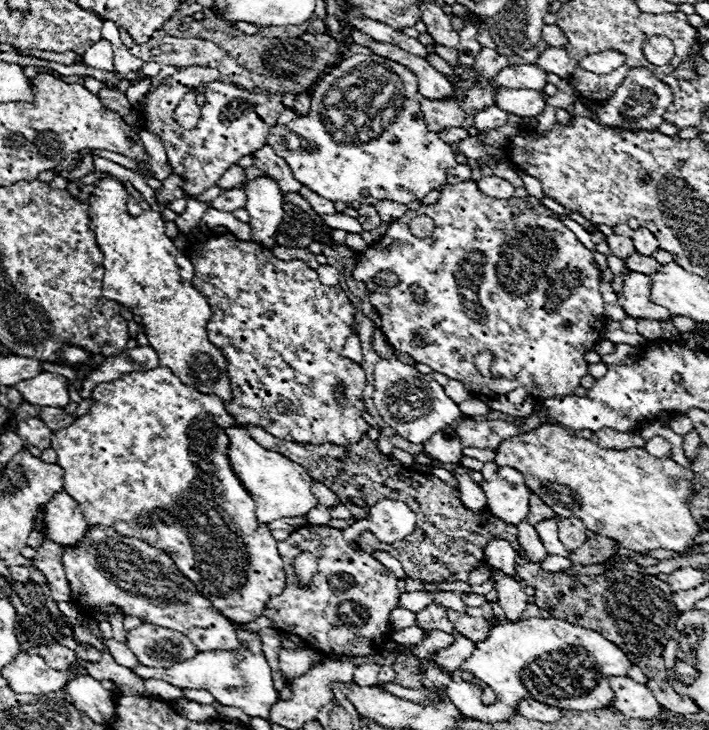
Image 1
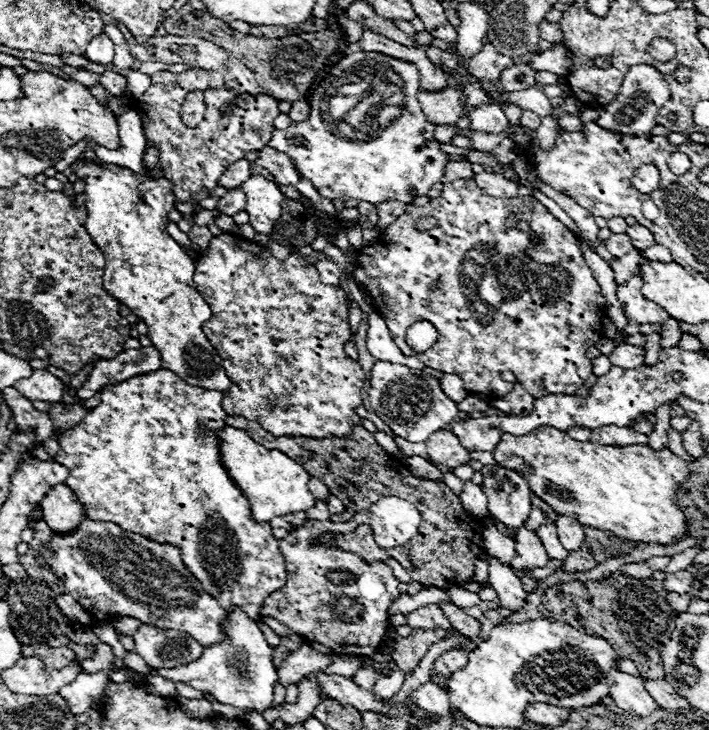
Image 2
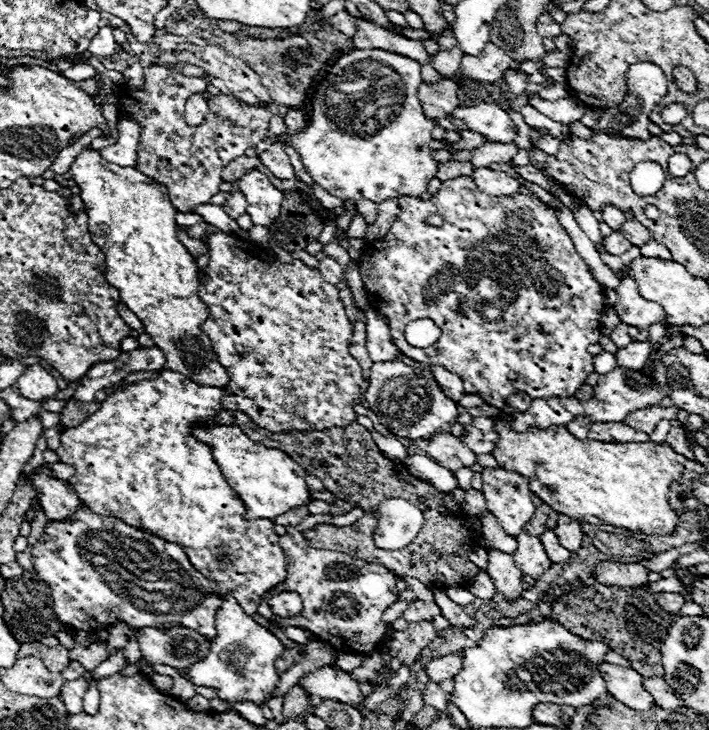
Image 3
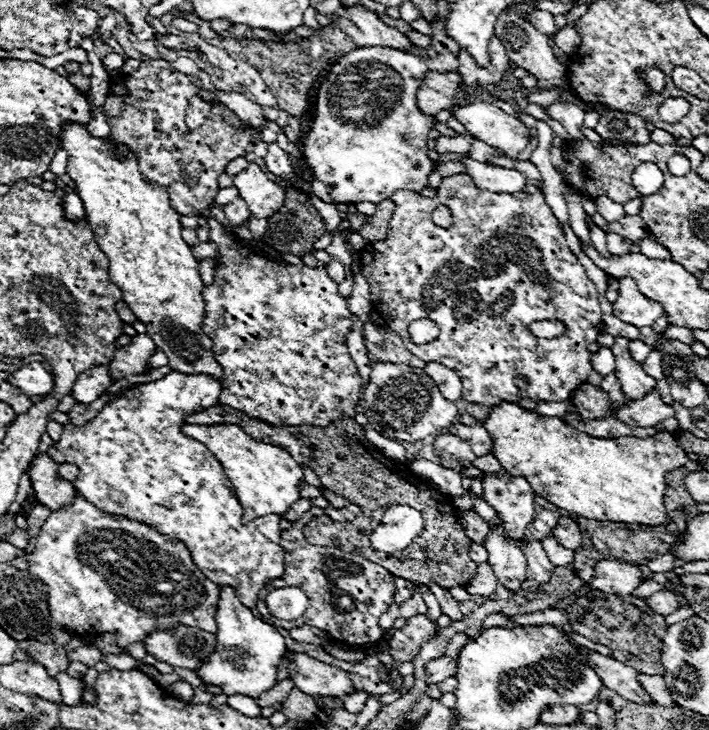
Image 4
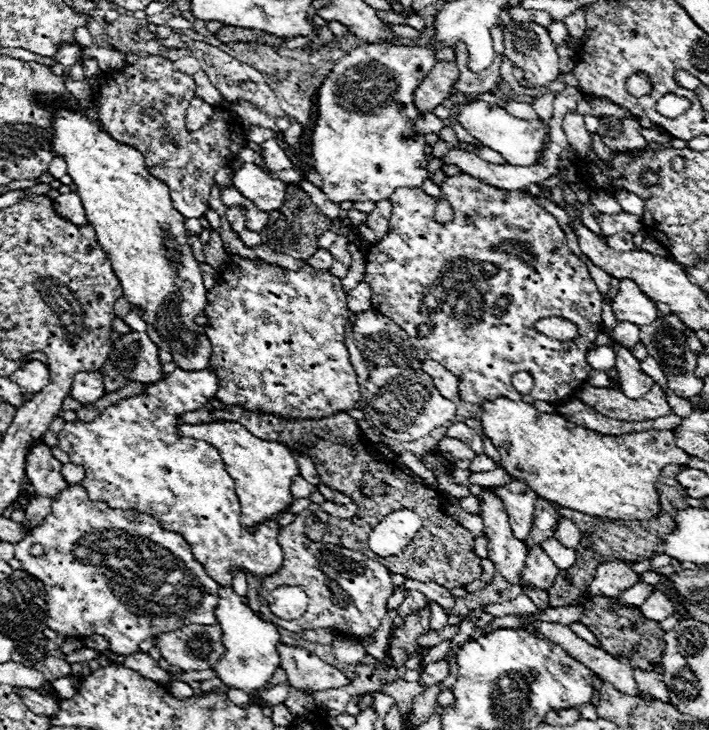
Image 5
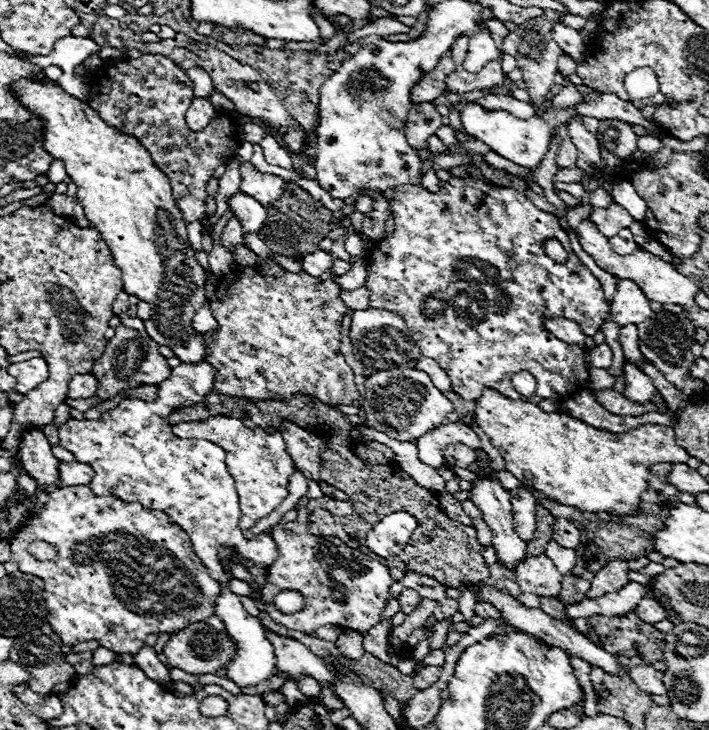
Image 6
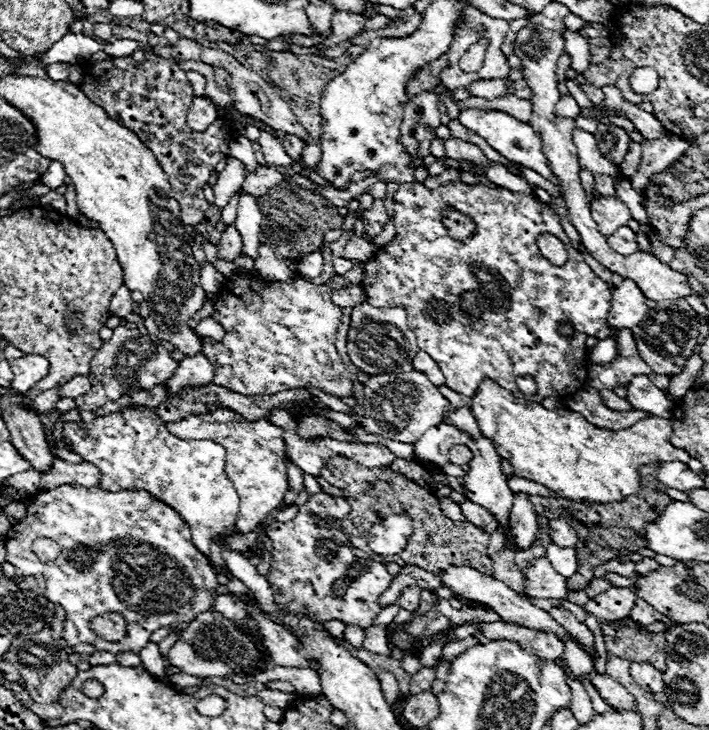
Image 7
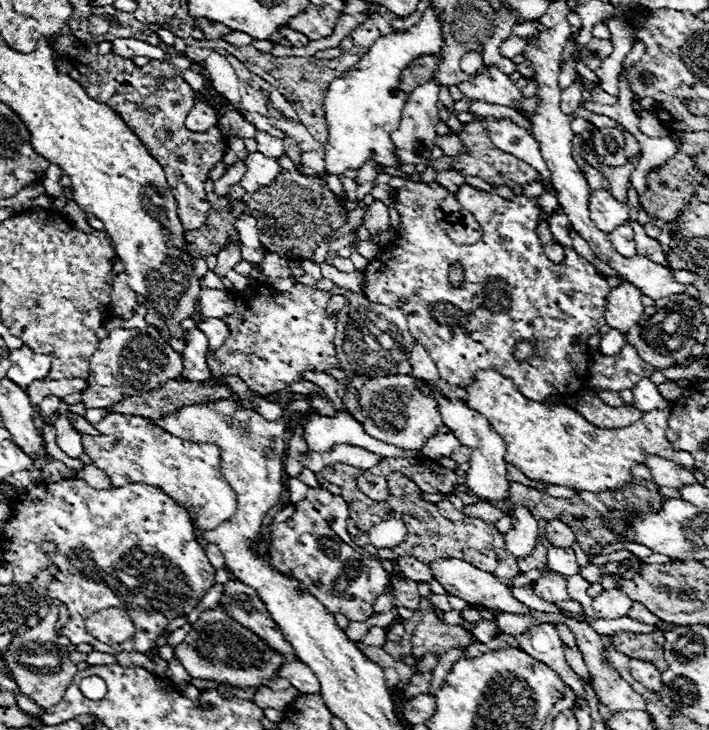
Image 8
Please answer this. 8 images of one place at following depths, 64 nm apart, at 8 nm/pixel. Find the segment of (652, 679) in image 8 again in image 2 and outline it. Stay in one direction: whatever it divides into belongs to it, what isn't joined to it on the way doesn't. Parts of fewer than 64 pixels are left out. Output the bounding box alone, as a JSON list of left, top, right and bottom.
[644,678,692,710]

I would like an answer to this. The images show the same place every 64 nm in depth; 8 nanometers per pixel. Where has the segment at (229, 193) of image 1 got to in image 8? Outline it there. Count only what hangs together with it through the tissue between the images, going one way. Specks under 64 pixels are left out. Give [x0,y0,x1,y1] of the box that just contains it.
[214,244,242,276]

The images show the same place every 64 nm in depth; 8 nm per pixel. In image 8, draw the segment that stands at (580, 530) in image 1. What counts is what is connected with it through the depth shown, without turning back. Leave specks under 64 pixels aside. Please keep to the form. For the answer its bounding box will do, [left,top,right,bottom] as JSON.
[546,520,576,548]

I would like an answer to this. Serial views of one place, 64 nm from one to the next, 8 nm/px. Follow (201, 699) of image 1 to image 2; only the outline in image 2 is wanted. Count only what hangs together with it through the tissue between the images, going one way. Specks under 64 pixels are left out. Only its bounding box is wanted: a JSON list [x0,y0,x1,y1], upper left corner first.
[176,682,206,700]

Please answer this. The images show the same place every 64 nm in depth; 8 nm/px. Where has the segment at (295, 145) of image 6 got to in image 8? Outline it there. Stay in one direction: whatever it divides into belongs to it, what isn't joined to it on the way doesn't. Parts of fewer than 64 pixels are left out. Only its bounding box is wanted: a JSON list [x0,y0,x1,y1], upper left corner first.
[284,138,302,168]

